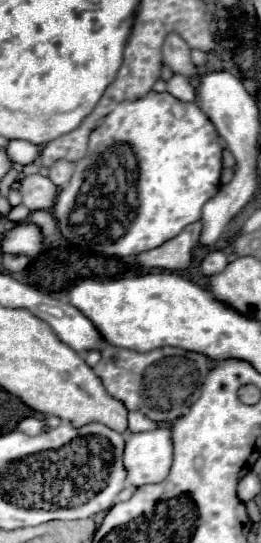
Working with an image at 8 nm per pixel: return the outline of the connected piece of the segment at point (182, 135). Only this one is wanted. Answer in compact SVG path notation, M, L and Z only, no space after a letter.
M149 92L141 100L117 104L103 124L93 130L85 158L75 164L71 182L57 196L53 214L61 234L77 246L121 258L161 246L187 224L197 222L203 204L217 194L223 168L221 150L211 120L193 102L181 102L169 92Z

